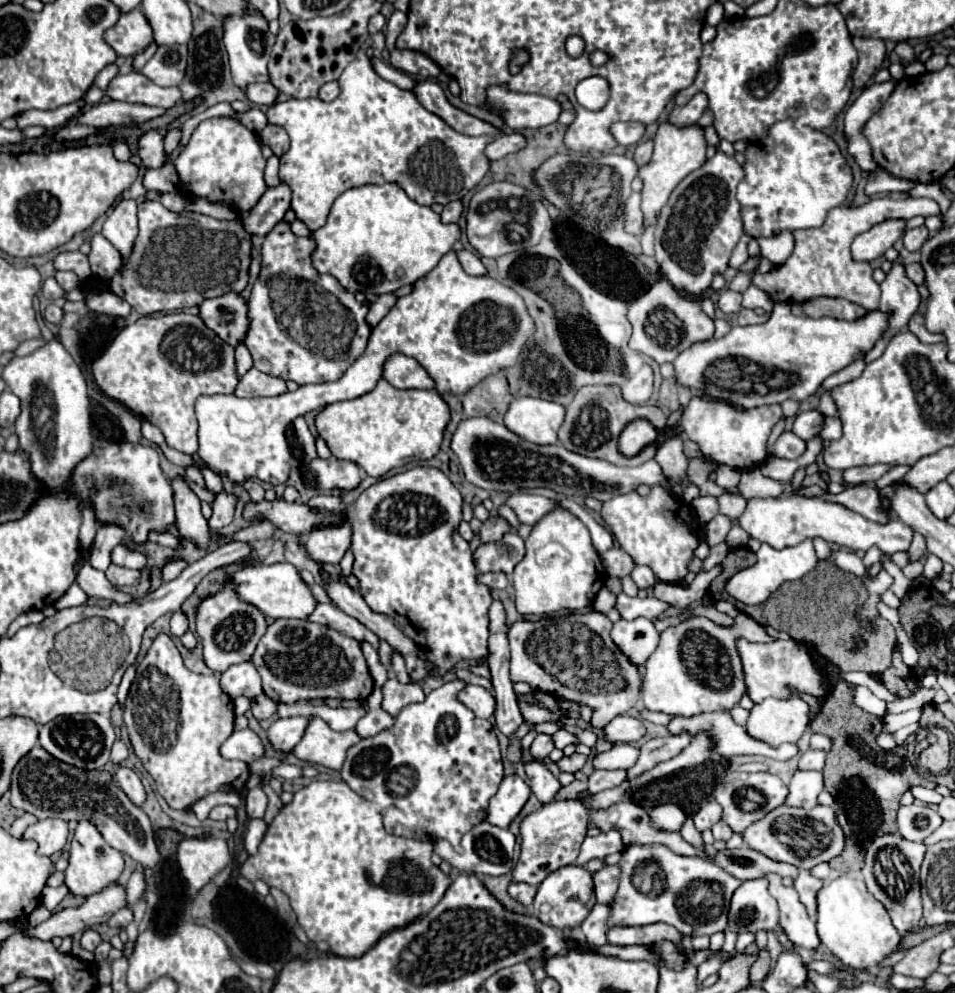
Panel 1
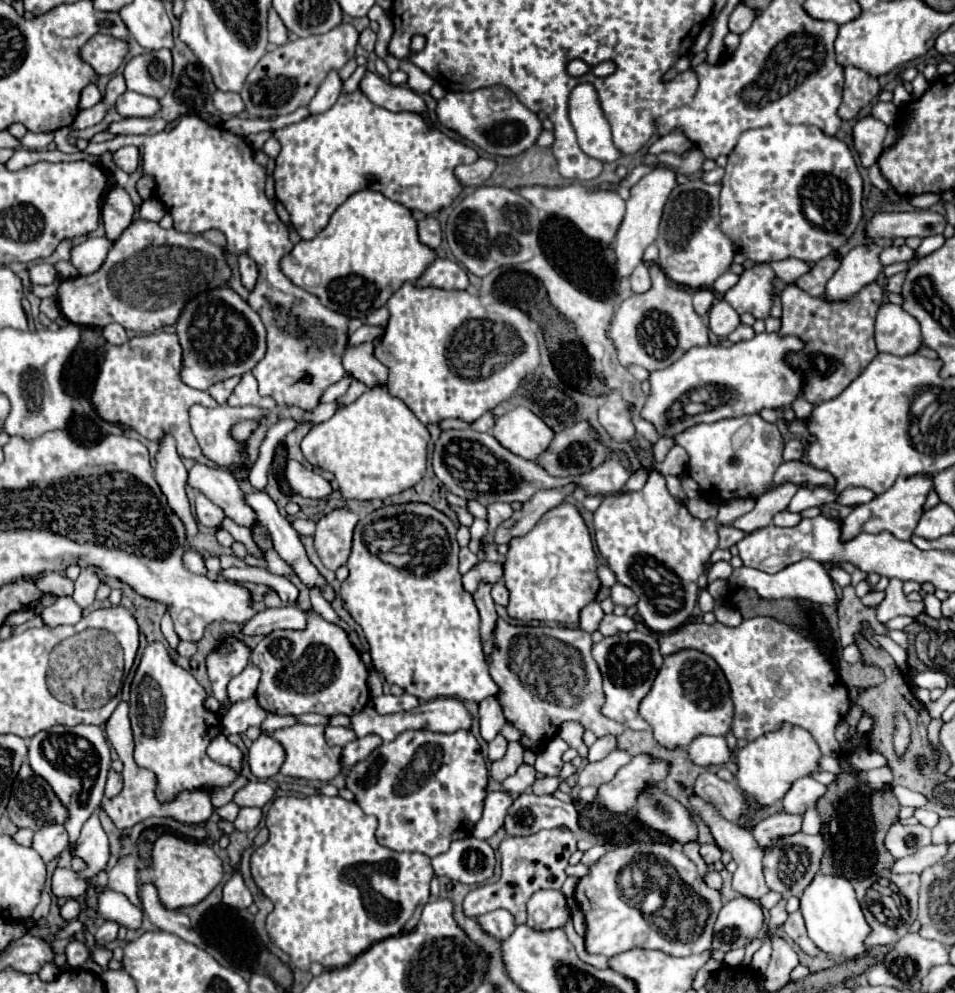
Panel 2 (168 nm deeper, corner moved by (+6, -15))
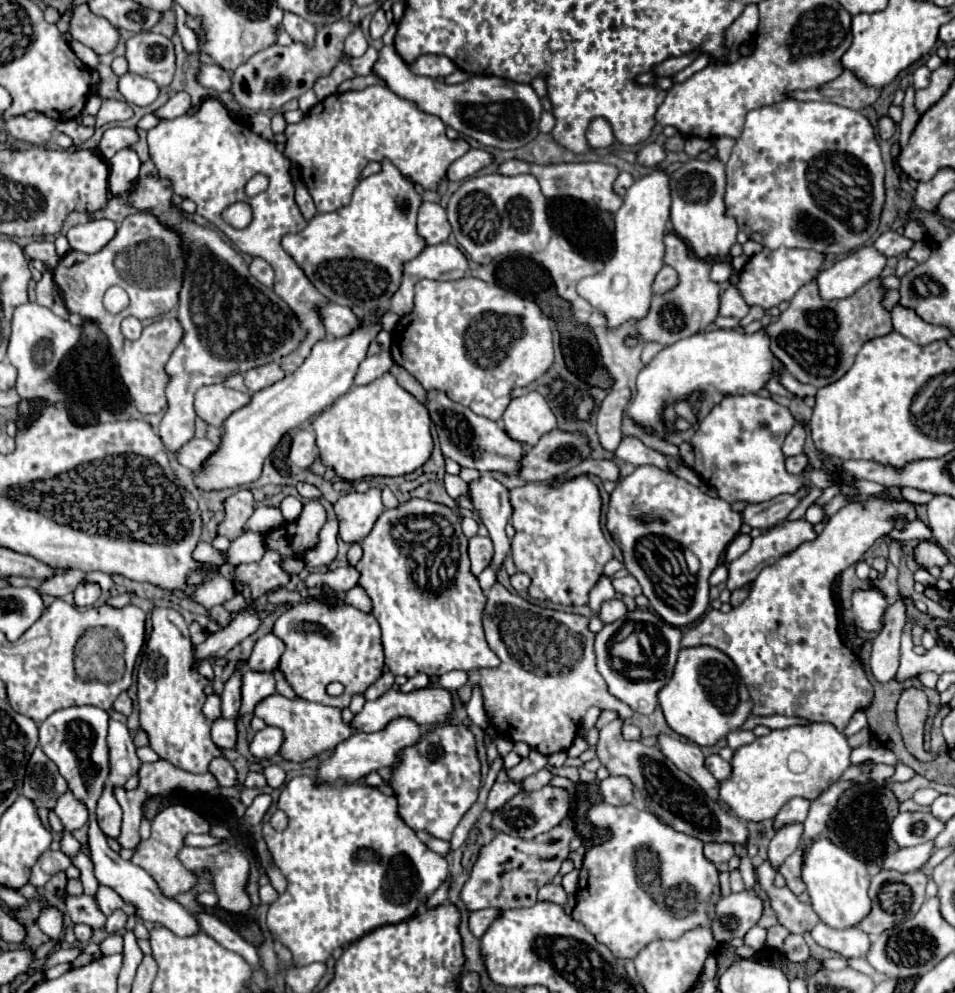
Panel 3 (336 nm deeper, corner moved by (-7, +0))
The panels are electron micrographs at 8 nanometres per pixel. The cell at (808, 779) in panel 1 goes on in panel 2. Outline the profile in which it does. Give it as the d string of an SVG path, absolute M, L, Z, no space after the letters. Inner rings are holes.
M783 810L767 816L753 828L753 836L761 846L771 846L781 836L791 836L801 830L803 814L787 814Z

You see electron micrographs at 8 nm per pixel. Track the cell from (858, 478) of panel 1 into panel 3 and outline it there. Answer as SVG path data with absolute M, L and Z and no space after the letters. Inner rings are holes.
M752 393L728 395L708 413L690 439L696 457L694 467L716 489L718 497L728 503L762 503L780 493L796 493L804 479L784 469L784 455L780 453L780 445L792 427L792 413L776 401Z

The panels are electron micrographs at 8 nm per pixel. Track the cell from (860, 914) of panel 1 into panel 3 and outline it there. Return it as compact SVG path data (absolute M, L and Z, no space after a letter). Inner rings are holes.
M820 835L816 837L806 849L802 857L802 881L808 887L812 907L820 915L820 919L834 927L834 929L846 929L858 925L868 913L870 913L870 897L868 897L868 885L870 875L866 871L866 863L850 855L846 849L834 845L828 837Z

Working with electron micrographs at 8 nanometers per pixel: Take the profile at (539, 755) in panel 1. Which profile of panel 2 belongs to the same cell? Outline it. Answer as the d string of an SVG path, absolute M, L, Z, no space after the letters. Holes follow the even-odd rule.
M521 764L515 776L503 780L503 788L505 788L507 792L511 792L511 794L521 794L521 792L525 792L525 790L529 790L529 788L533 786L535 776L537 776L537 772L535 772L533 766Z

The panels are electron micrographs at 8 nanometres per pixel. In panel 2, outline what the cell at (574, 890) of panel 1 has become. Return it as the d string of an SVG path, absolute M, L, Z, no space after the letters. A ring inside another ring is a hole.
M561 890L535 892L535 896L531 896L531 900L527 902L527 910L527 926L539 932L563 928L571 918L565 894Z

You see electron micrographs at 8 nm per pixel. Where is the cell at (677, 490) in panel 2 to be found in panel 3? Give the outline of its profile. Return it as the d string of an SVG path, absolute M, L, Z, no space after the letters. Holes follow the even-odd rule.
M630 389L610 391L598 411L598 437L602 449L616 449L620 445L620 423L630 401Z

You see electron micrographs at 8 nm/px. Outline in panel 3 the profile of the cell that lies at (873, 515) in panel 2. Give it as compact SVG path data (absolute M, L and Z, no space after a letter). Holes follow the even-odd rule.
M874 497L874 499L860 501L860 503L848 503L848 505L842 507L836 515L832 515L832 517L828 519L828 525L824 527L822 533L818 533L818 537L816 537L814 541L802 543L796 551L792 551L792 553L780 557L776 563L764 567L764 569L760 571L760 575L756 577L756 581L752 583L750 593L748 593L748 597L744 599L742 605L738 605L736 609L732 609L732 611L728 611L728 613L710 609L710 611L702 617L702 621L698 621L696 625L688 627L688 629L684 631L684 635L682 635L682 647L710 645L710 647L716 647L716 649L720 649L722 653L726 653L726 655L734 661L734 665L736 665L740 677L744 679L744 683L748 685L750 697L752 697L752 701L754 701L754 709L752 709L754 715L758 715L758 717L770 717L770 715L806 717L806 719L810 719L810 721L824 721L824 723L830 723L830 725L834 725L838 731L844 731L844 727L848 725L850 717L852 717L856 711L868 709L868 707L870 707L872 697L874 697L874 691L872 691L872 683L868 681L868 677L866 677L866 673L864 673L864 667L862 667L860 659L858 659L856 653L854 653L850 647L846 647L846 645L842 643L842 639L840 639L840 633L838 633L838 613L836 613L836 605L834 605L834 599L832 599L832 583L834 583L834 579L836 579L838 573L842 573L846 567L858 563L858 561L862 559L862 555L872 547L872 543L874 543L876 539L880 539L880 537L884 537L884 535L888 535L888 533L892 531L892 527L894 527L892 521L896 521L896 519L914 519L914 517L916 517L914 505L912 505L912 503L906 503L906 501L904 501L904 503L898 503L898 501L890 501L890 499L884 499L884 497Z

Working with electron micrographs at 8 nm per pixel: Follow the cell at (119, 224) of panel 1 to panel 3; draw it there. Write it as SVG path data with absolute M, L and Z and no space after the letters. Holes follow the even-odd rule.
M120 149L110 161L108 161L108 189L112 195L120 197L128 193L132 187L132 181L136 181L140 173L140 159L134 149Z

